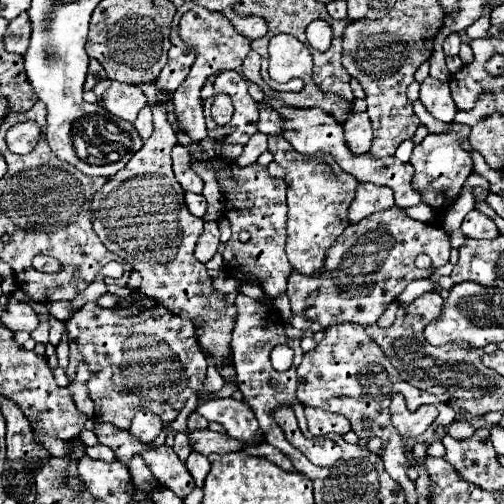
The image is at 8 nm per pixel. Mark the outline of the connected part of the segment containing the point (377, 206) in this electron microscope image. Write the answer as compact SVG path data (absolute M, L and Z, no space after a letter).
M359 183L355 199L349 207L349 221L357 223L375 211L389 209L393 205L393 191L389 187L379 187L373 183Z

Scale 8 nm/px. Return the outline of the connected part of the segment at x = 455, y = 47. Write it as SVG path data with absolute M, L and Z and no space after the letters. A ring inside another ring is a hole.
M459 33L447 35L447 39L443 41L443 51L445 51L445 55L457 55L457 53L459 53L459 43L461 43Z

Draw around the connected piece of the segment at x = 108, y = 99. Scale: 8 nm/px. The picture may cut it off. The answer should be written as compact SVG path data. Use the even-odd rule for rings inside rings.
M111 81L111 87L107 89L107 93L103 95L103 107L125 119L135 123L137 113L145 107L145 95L137 85L127 85L127 83L119 83L119 81Z

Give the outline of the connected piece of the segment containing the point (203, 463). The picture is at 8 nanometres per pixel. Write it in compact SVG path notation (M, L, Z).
M191 451L191 455L187 457L187 469L189 469L189 473L193 475L193 479L195 479L195 485L197 487L201 487L203 485L203 481L205 481L205 475L209 473L209 459L207 457L203 457L203 455L199 455L199 453L195 453L195 451Z

